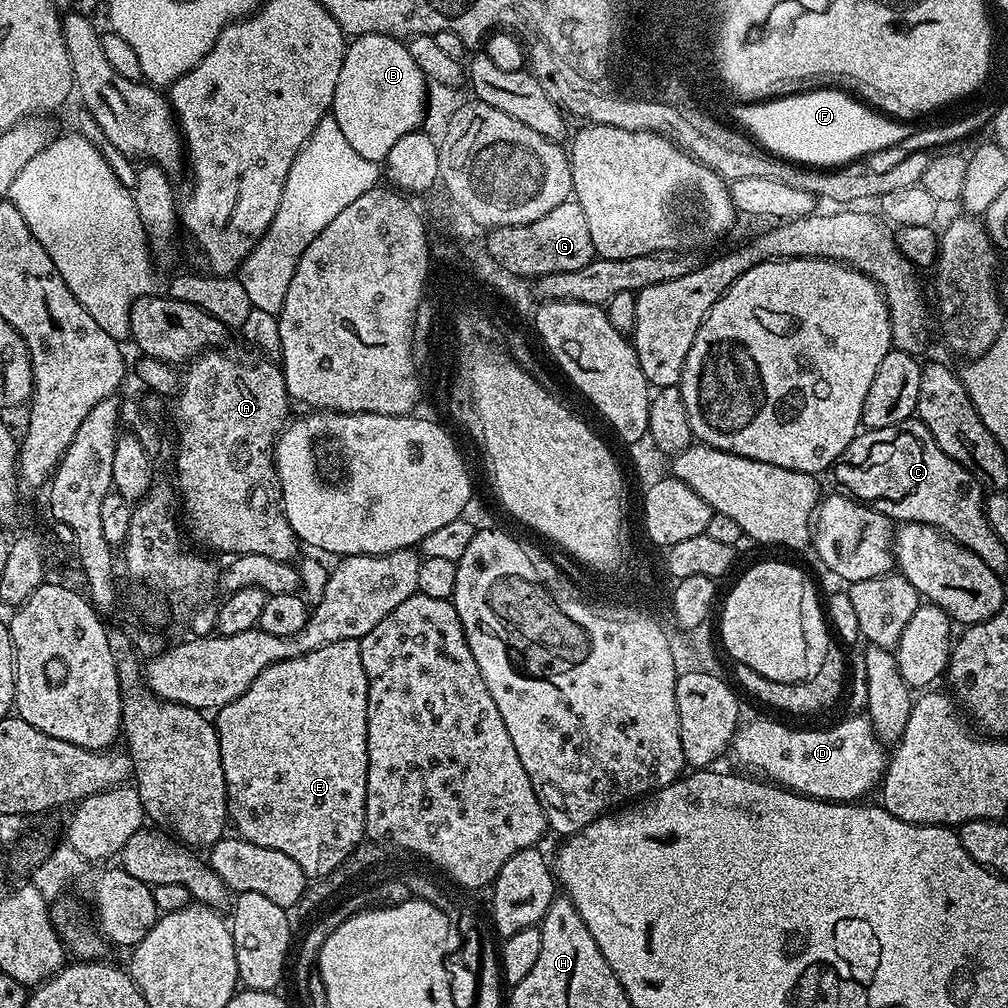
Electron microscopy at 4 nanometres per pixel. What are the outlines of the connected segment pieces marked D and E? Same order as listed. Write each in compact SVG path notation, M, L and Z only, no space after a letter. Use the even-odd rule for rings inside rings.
M848 714L845 720L832 724L829 728L787 728L776 720L752 720L741 723L732 738L730 756L741 764L743 771L755 774L765 781L789 792L799 792L802 796L813 796L815 800L834 800L837 802L856 802L872 787L881 783L886 767L885 745L880 742L872 729L867 715Z
M343 640L342 642L330 642L328 646L322 646L318 650L310 650L298 658L290 658L282 662L274 662L274 666L266 666L266 670L262 670L262 674L258 674L258 678L254 678L254 682L250 682L250 686L246 686L246 690L241 696L234 698L234 702L219 708L215 713L214 723L217 738L220 740L222 771L225 775L226 794L228 795L227 819L230 821L232 828L236 827L235 835L246 842L254 842L254 846L266 846L266 850L282 850L282 854L294 858L294 862L298 862L298 866L302 866L305 876L309 878L319 878L334 871L346 859L348 853L353 852L366 836L364 815L366 814L366 774L368 773L368 683L366 682L366 670L362 670L360 641Z

